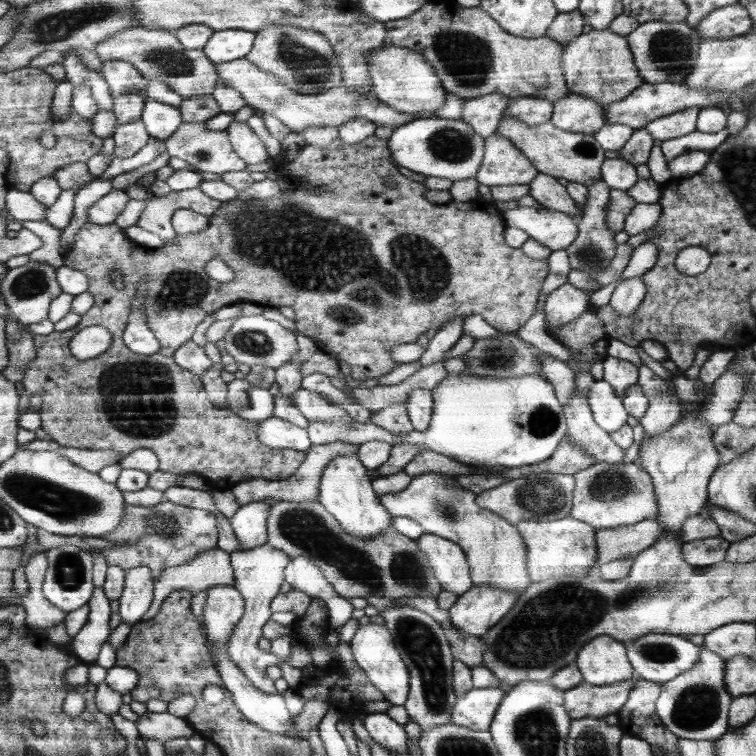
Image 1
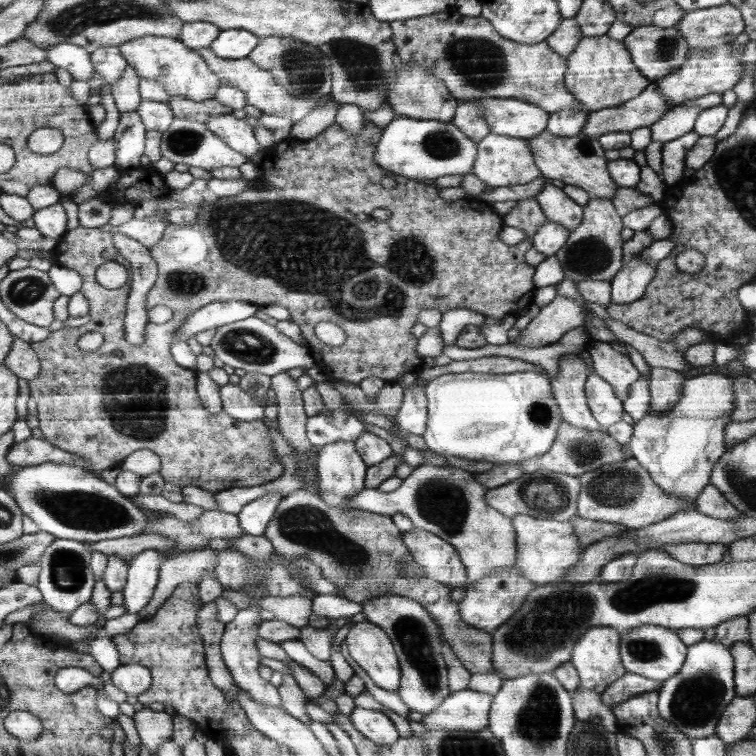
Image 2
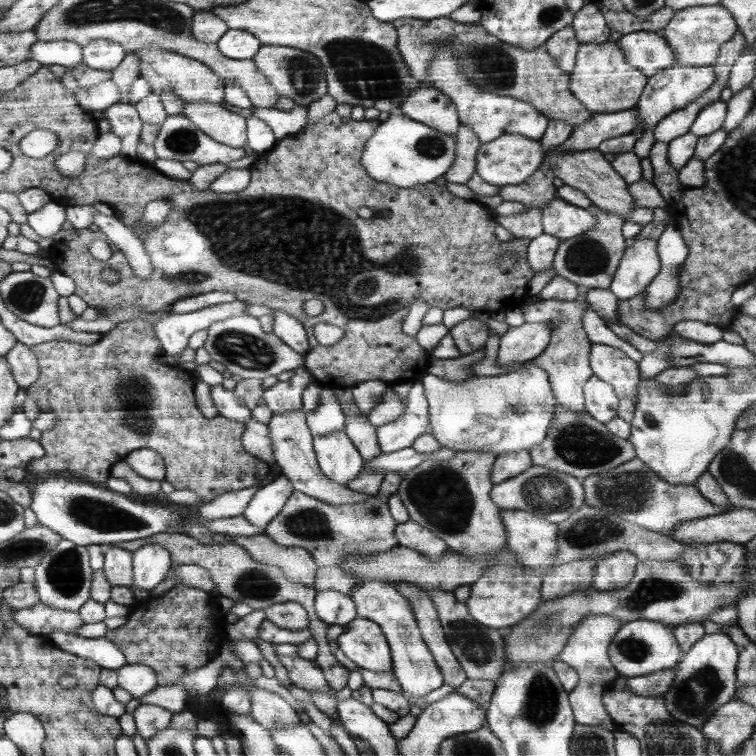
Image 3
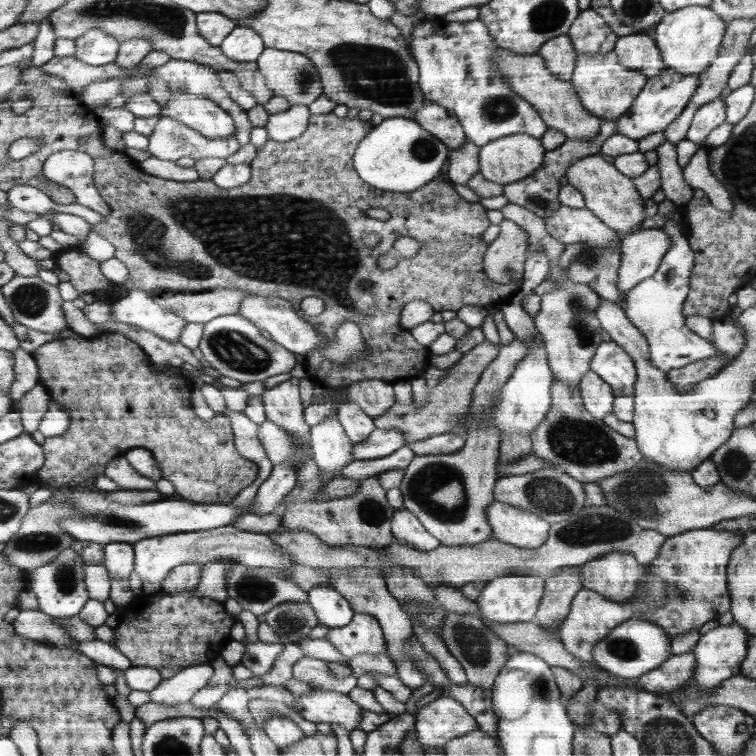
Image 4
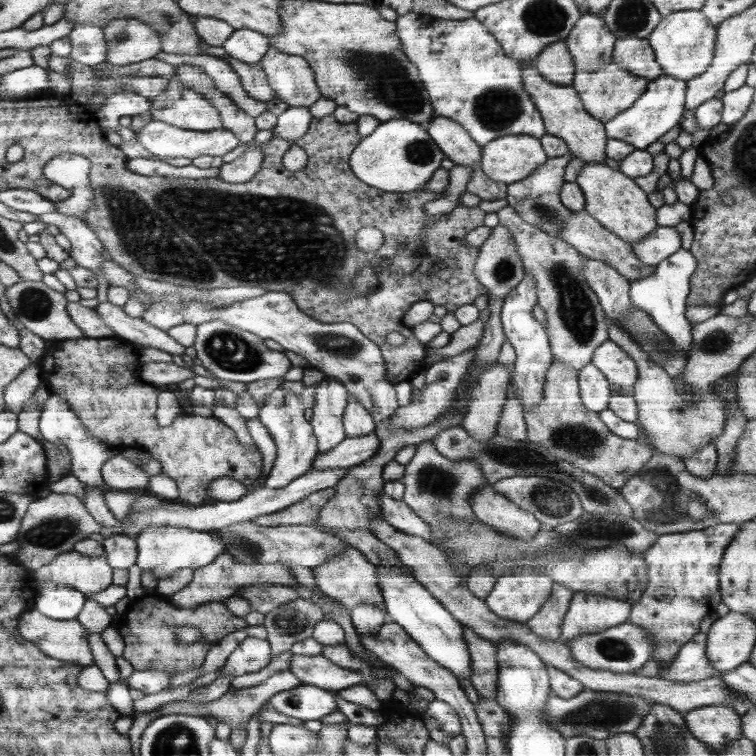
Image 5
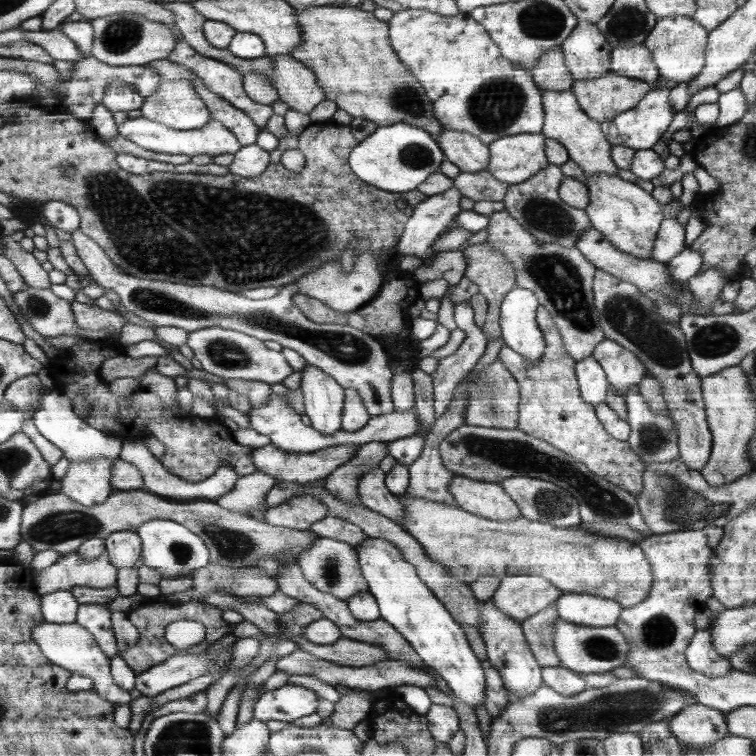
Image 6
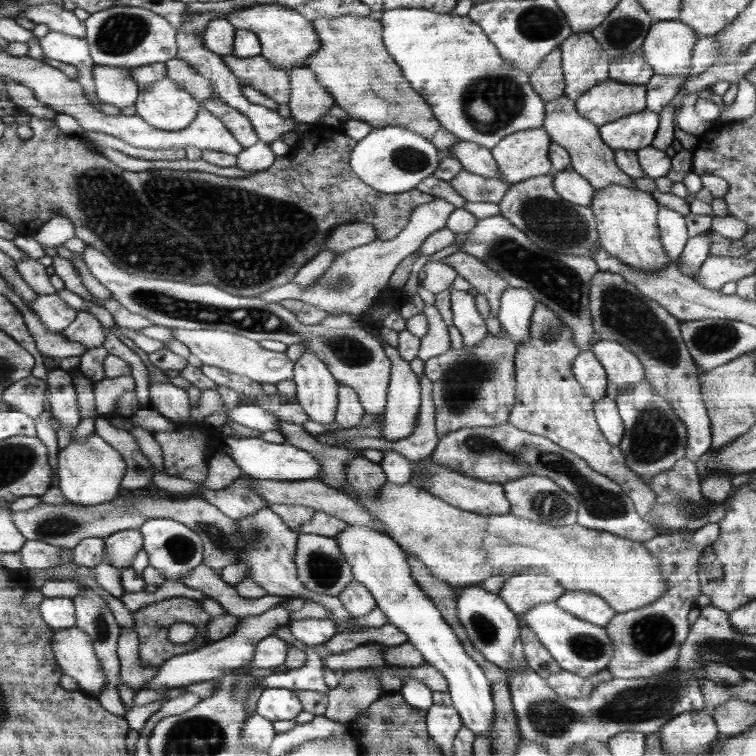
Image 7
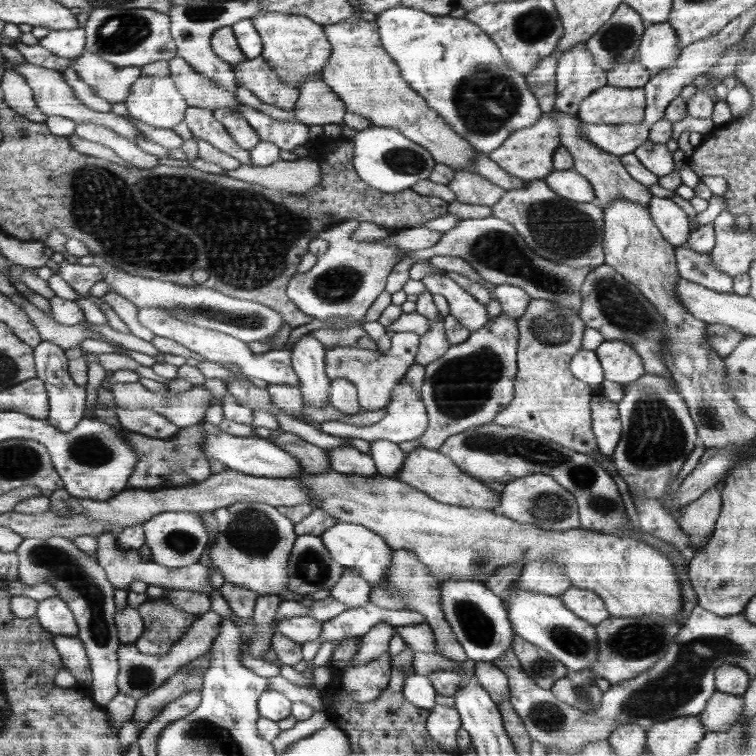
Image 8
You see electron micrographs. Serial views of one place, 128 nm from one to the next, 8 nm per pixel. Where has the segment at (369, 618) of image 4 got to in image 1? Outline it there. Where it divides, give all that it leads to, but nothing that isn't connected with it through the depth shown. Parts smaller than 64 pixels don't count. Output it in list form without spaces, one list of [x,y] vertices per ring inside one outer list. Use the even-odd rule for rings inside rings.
[[[366,624],[360,625],[354,634],[351,650],[354,652],[355,661],[371,679],[380,692],[386,693],[386,700],[393,705],[402,706],[407,702],[408,692],[411,692],[411,671],[404,663],[402,654],[393,641],[386,625]]]

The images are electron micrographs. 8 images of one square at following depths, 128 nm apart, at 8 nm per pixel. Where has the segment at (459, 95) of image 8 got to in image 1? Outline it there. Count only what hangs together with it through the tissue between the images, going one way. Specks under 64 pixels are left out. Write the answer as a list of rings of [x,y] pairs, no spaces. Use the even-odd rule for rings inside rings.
[[[523,96],[511,99],[502,118],[516,117],[528,125],[540,125],[551,120],[551,114],[555,110],[555,103],[546,99],[546,97]]]

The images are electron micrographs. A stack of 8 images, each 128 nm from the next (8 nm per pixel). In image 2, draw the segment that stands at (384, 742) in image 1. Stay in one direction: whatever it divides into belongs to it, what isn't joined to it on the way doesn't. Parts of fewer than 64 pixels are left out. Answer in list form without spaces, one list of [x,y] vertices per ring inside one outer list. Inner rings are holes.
[[[354,706],[349,718],[362,735],[380,746],[395,744],[400,738],[394,722],[382,711]]]

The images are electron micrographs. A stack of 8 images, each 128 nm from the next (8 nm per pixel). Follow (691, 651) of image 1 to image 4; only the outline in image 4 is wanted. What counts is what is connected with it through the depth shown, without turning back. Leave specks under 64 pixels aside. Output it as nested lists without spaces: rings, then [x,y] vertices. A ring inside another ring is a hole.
[[[630,618],[611,631],[606,638],[600,640],[592,650],[592,659],[604,670],[616,677],[636,680],[647,672],[654,671],[671,658],[670,642],[672,636],[652,620]]]

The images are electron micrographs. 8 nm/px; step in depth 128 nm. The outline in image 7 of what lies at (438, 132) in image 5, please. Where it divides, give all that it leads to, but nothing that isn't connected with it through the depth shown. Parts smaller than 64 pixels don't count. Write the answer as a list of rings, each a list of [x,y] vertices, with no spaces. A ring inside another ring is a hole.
[[[459,139],[452,145],[453,157],[462,164],[463,169],[484,177],[501,178],[494,154],[488,147],[476,141]]]

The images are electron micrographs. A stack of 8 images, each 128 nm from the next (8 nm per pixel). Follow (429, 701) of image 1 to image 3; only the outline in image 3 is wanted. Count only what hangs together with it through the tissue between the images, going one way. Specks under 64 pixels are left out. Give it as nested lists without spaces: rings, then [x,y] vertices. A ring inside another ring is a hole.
[[[362,580],[350,590],[349,596],[356,605],[357,617],[375,621],[386,634],[388,644],[391,645],[393,674],[400,684],[400,692],[407,699],[420,700],[443,686],[446,682],[443,672],[423,639],[410,601],[398,589],[388,582]]]

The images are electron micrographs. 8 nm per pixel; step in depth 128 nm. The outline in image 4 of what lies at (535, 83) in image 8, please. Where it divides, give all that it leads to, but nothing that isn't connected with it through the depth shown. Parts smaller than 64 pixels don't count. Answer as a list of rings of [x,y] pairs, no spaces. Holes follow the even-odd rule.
[[[567,34],[548,40],[537,54],[547,61],[548,70],[553,76],[560,77],[564,81],[572,80],[579,54]]]

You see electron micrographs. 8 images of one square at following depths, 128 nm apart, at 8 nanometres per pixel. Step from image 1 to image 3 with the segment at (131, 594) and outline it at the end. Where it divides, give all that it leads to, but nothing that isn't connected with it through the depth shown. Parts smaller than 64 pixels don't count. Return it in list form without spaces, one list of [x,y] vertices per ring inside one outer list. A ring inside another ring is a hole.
[[[151,545],[134,553],[135,586],[142,592],[151,592],[166,581],[174,566],[172,554],[162,546]]]

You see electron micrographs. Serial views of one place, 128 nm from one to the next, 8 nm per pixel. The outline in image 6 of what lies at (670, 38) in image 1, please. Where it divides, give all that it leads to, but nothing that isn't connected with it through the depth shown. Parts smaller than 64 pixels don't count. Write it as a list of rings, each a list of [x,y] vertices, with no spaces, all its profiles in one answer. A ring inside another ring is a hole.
[[[643,43],[636,45],[628,45],[628,47],[616,47],[611,51],[611,73],[626,76],[627,78],[647,81],[649,84],[654,83],[662,77],[659,73],[655,61],[652,60],[652,52]]]

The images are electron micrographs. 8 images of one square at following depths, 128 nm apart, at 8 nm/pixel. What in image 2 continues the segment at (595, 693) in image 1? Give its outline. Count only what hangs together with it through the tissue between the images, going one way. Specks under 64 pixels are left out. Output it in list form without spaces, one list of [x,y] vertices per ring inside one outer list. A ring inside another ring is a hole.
[[[626,672],[622,678],[612,683],[606,691],[602,691],[600,700],[608,707],[618,706],[618,703],[626,702],[626,700],[630,700],[640,693],[659,690],[662,683],[662,680],[652,680],[636,673]]]

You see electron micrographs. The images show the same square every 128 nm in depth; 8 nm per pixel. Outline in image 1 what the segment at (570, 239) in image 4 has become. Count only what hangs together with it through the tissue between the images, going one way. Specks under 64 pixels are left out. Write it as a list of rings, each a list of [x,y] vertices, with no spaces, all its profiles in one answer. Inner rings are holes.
[[[539,173],[530,186],[530,195],[540,206],[566,213],[576,221],[581,217],[577,203],[570,198],[566,186],[558,183],[558,179],[548,173]]]

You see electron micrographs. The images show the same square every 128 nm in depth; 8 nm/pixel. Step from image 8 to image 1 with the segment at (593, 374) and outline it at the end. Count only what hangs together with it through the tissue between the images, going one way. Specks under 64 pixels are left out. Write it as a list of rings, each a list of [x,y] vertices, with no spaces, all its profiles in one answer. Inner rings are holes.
[[[604,379],[594,380],[590,386],[590,394],[587,404],[594,414],[596,424],[606,432],[616,432],[627,424],[630,415],[623,404],[623,397],[620,397],[615,388]]]

